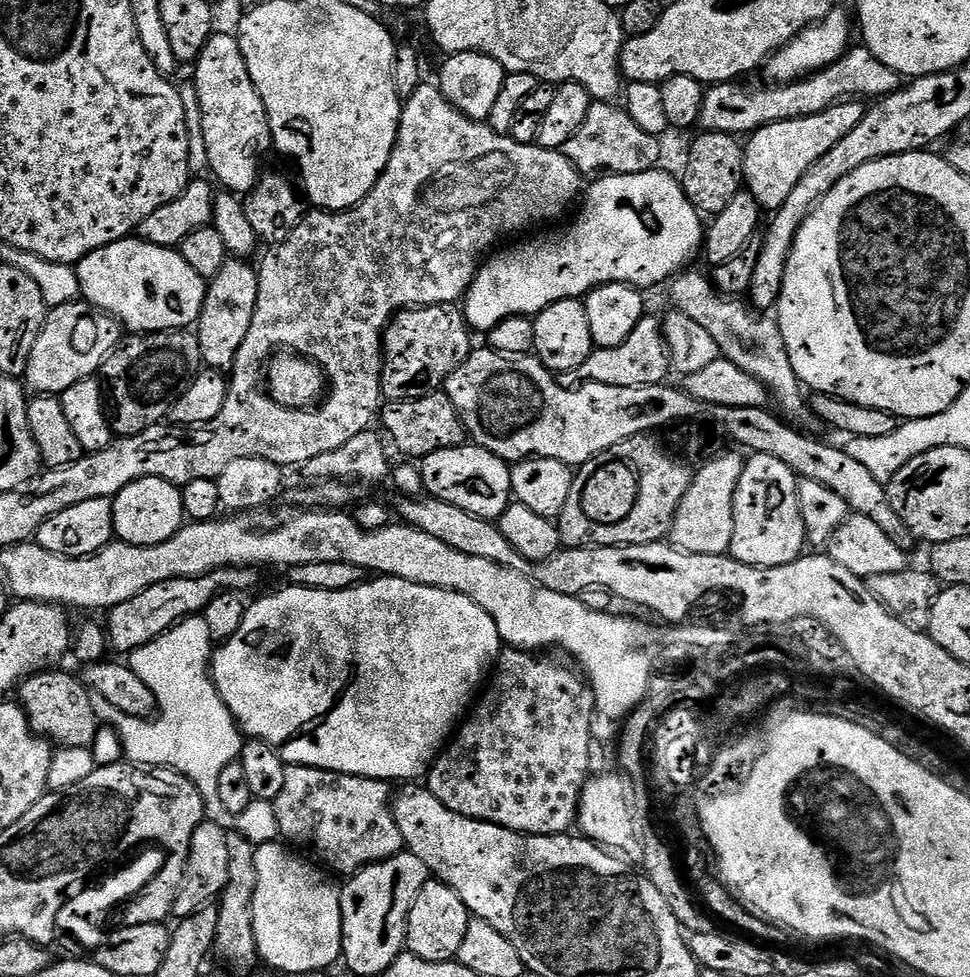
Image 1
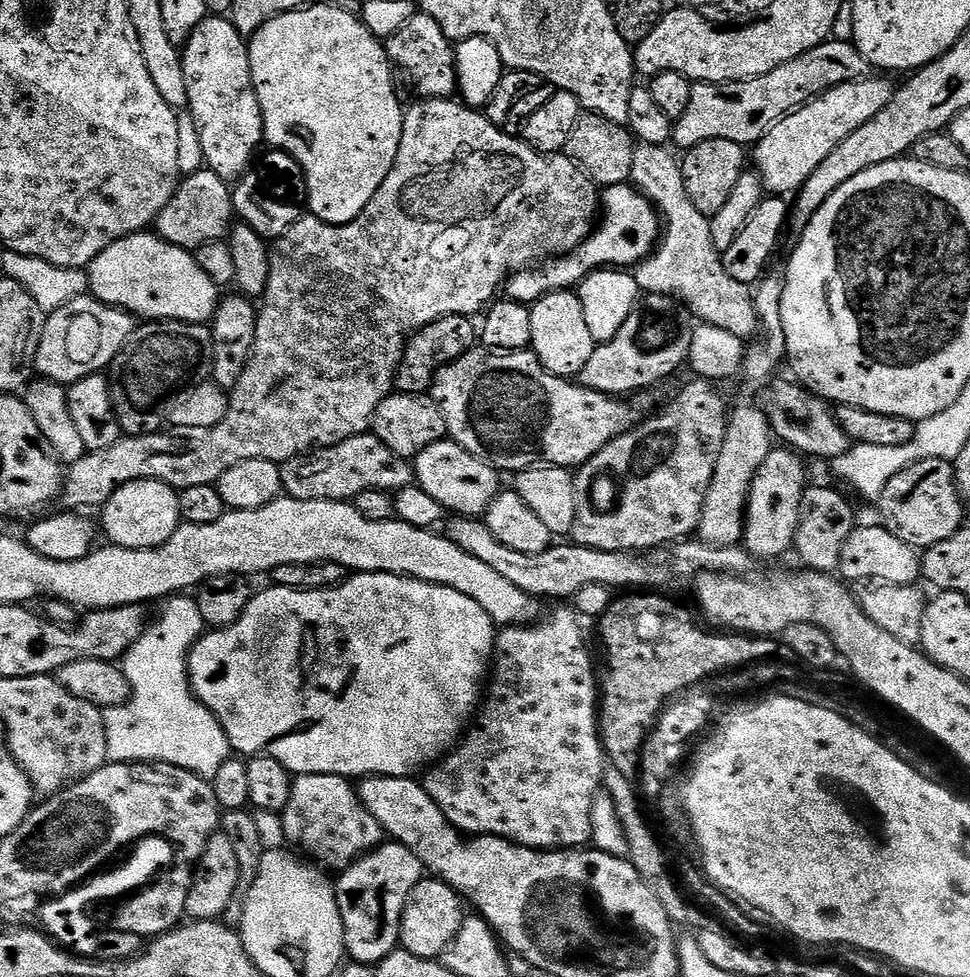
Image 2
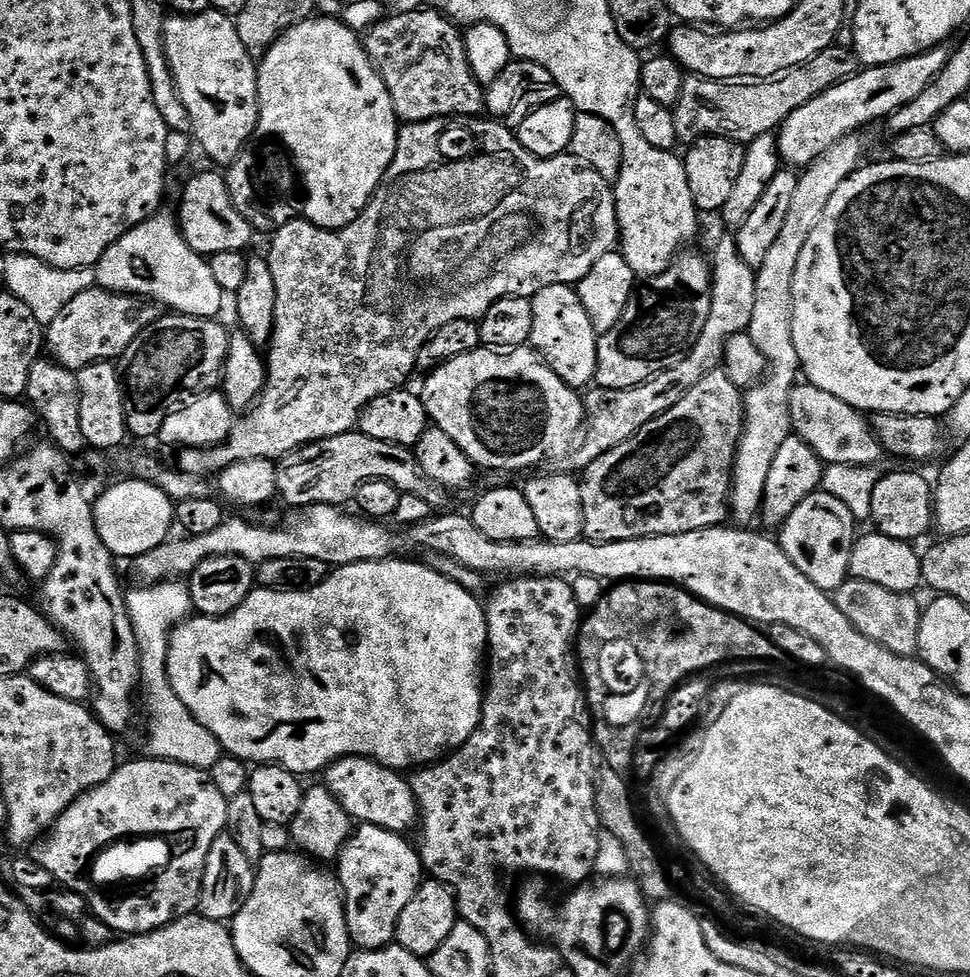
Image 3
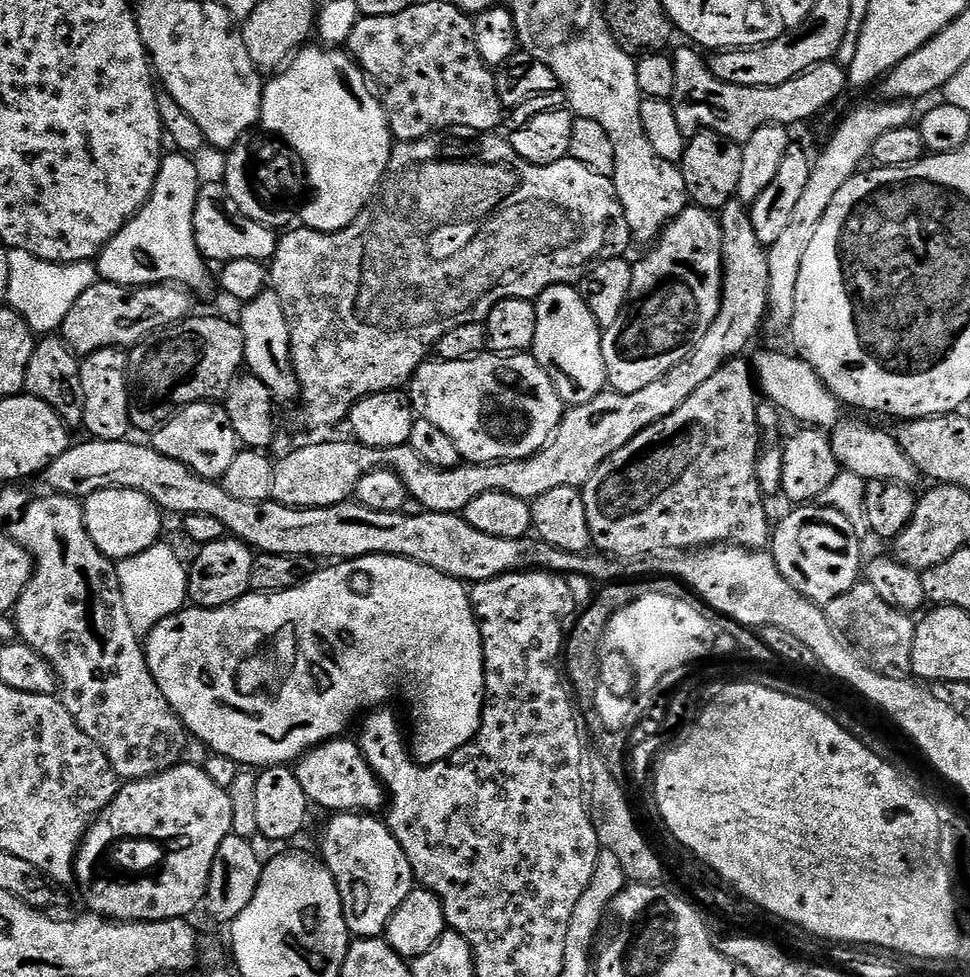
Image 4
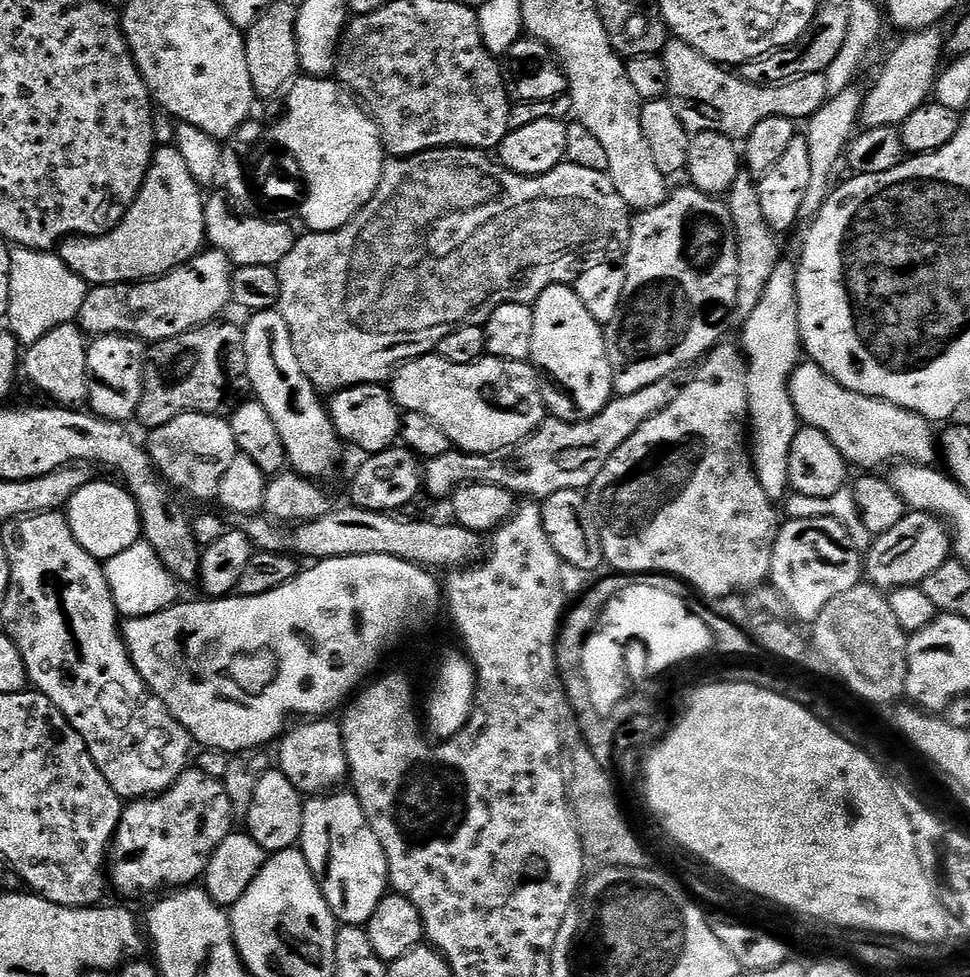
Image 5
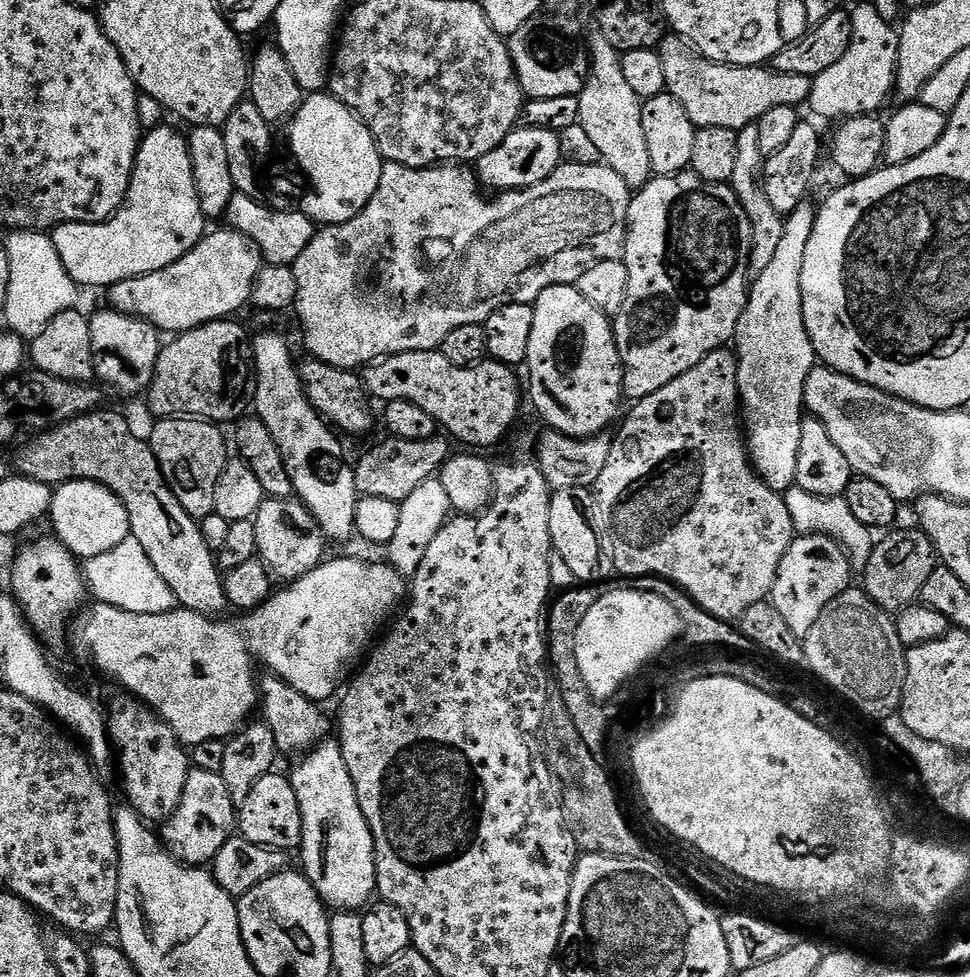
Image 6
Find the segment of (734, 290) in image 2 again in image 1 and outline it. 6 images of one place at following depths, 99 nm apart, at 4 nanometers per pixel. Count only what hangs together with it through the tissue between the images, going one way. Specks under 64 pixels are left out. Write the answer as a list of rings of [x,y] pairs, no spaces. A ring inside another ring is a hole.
[[[685,270],[671,281],[671,307],[686,314],[686,318],[694,318],[698,326],[703,326],[710,333],[710,338],[714,338],[723,359],[734,362],[734,366],[746,370],[746,374],[764,385],[774,404],[776,400],[775,407],[783,419],[796,426],[813,423],[812,409],[800,397],[801,389],[794,374],[794,366],[790,366],[790,354],[786,354],[786,342],[780,333],[780,325],[771,315],[757,312],[743,299],[729,298],[717,292],[705,273],[703,276],[700,272],[692,271]]]

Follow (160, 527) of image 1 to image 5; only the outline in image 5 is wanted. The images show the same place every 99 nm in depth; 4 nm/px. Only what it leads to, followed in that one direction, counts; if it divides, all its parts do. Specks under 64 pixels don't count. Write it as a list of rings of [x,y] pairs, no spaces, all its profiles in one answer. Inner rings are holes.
[[[100,478],[93,479],[92,483],[82,486],[74,498],[70,498],[66,509],[70,530],[78,546],[101,562],[114,558],[114,554],[122,554],[122,550],[130,550],[130,546],[142,540],[140,507],[127,487],[116,484]]]

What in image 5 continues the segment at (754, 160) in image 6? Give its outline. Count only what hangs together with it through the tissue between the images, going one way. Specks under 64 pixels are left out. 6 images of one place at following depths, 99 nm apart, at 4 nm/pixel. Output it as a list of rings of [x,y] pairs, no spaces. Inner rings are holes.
[[[741,170],[738,178],[734,178],[734,186],[730,186],[726,193],[726,203],[730,210],[730,218],[734,222],[738,242],[738,302],[735,315],[740,318],[748,317],[754,306],[762,302],[766,282],[770,282],[770,274],[774,274],[782,259],[781,237],[762,215],[762,202],[758,200],[759,189],[757,177],[747,170]]]

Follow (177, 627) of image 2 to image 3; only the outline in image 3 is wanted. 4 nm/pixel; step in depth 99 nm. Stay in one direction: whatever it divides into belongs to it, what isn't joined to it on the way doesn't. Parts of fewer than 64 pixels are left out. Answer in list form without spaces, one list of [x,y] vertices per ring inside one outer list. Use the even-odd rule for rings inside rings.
[[[179,579],[166,580],[162,584],[149,584],[128,588],[124,601],[134,626],[134,638],[140,655],[140,683],[142,704],[148,707],[148,748],[158,760],[173,760],[186,766],[211,770],[222,754],[218,738],[182,706],[178,694],[170,686],[168,677],[168,647],[177,624],[189,619],[194,609],[187,583]]]

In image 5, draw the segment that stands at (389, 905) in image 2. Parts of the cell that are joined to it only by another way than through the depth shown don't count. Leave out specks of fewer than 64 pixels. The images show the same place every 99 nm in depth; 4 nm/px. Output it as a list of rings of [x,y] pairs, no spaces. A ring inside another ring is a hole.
[[[336,790],[331,794],[313,795],[305,803],[302,834],[298,847],[303,852],[314,878],[320,884],[322,894],[326,898],[330,910],[336,915],[337,921],[341,925],[364,926],[374,914],[374,910],[378,910],[378,902],[382,902],[382,898],[389,895],[388,859],[386,850],[382,850],[382,842],[378,842],[378,834],[374,834],[355,791],[340,791],[344,790]]]

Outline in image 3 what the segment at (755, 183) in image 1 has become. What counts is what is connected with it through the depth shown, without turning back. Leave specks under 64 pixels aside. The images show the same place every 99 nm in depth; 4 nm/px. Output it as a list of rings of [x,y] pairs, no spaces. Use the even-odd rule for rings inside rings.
[[[941,46],[893,64],[868,66],[846,78],[846,82],[818,94],[818,98],[810,98],[806,106],[798,106],[778,129],[776,141],[781,161],[792,170],[809,168],[842,138],[857,135],[867,124],[887,121],[899,108],[914,102],[914,98],[938,78],[949,55],[949,49]]]

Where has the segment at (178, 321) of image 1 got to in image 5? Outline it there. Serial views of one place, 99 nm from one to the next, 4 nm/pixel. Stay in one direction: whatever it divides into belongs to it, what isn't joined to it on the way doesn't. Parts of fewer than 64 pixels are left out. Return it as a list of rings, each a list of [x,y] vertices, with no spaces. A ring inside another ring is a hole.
[[[175,146],[157,147],[140,192],[120,219],[119,226],[105,236],[69,236],[59,245],[59,258],[89,286],[130,284],[165,276],[200,255],[205,247],[205,197],[200,196],[200,192],[201,185],[196,183]]]

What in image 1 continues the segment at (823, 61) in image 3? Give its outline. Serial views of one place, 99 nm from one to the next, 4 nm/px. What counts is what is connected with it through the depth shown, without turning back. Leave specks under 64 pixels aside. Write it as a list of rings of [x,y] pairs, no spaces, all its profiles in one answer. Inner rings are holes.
[[[852,46],[842,58],[838,58],[838,62],[820,72],[813,72],[811,76],[803,76],[801,80],[791,80],[789,84],[773,83],[768,86],[772,88],[743,88],[742,85],[740,82],[714,84],[705,91],[698,123],[703,131],[725,132],[740,138],[765,128],[767,124],[822,114],[822,110],[853,98],[875,102],[881,96],[897,92],[902,86],[902,77],[900,73],[890,70],[890,66],[878,62],[868,48]]]

